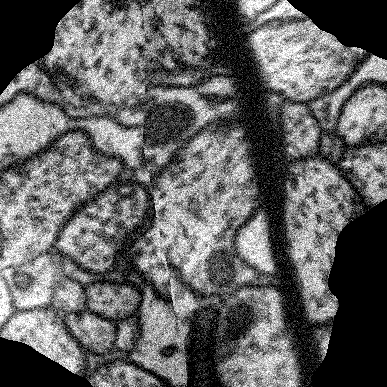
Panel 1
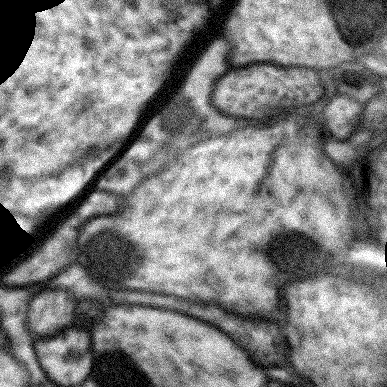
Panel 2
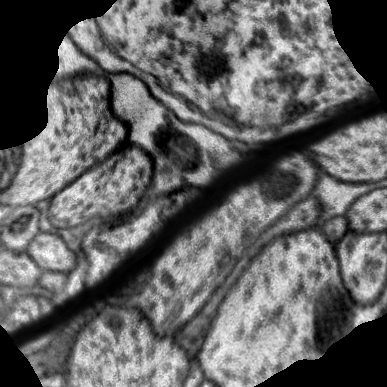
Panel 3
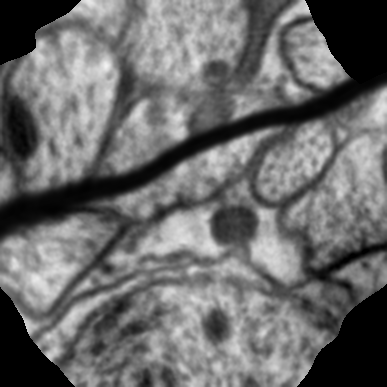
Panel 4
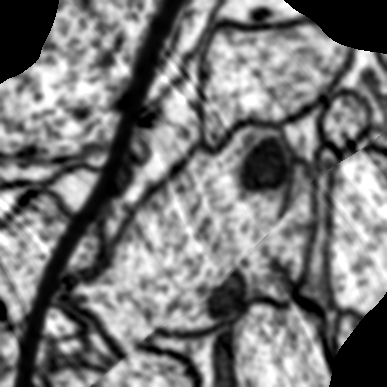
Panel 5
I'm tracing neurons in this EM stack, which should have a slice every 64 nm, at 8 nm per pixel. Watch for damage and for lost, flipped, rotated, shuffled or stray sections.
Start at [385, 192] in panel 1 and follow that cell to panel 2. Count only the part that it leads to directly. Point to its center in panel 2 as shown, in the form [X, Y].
[68, 358]

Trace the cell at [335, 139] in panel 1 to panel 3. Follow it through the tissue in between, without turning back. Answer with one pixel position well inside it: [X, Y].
[335, 229]

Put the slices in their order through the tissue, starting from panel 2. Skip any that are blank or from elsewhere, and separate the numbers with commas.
2, 5, 3, 4, 1

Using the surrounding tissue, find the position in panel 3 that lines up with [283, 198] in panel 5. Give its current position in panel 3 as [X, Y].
[270, 219]

